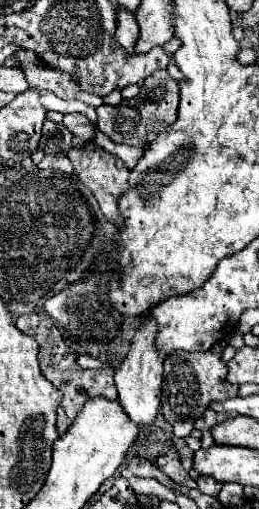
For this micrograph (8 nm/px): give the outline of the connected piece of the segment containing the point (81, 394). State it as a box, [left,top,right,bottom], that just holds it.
[16,313,118,435]

